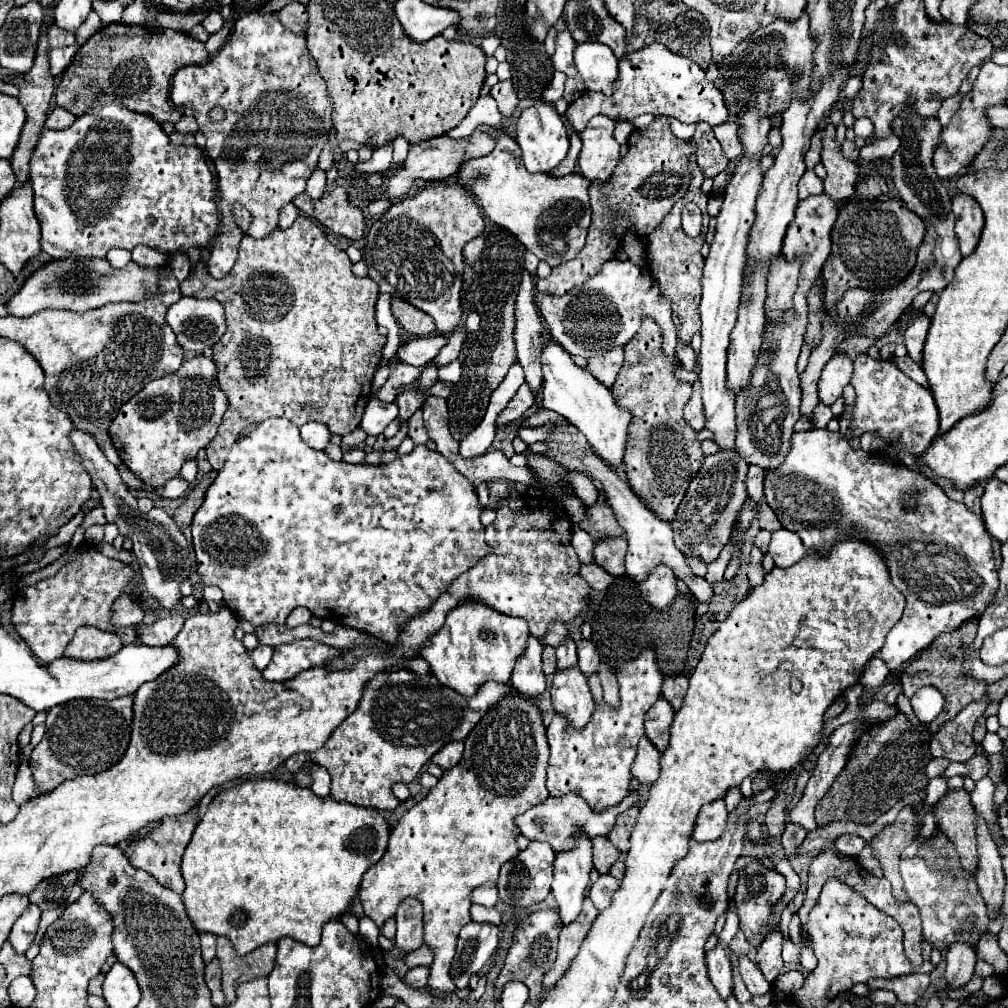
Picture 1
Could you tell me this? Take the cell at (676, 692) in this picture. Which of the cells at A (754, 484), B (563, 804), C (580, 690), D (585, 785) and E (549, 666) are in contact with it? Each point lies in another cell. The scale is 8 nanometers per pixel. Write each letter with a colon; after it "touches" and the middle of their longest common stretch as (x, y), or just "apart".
A: apart
B: apart
C: apart
D: touches (661, 685)
E: apart

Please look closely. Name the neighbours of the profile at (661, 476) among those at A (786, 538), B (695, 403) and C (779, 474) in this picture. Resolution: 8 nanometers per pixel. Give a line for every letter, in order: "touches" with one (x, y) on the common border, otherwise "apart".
A: apart
B: touches (683, 409)
C: apart

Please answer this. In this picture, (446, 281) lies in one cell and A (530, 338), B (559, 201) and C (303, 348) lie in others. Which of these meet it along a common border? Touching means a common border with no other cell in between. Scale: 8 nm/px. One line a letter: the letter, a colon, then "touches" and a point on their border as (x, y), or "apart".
A: apart
B: touches (471, 198)
C: touches (375, 282)

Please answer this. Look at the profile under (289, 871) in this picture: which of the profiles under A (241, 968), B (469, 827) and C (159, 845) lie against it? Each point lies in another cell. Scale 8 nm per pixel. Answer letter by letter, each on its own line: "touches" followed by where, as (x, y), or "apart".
A: touches (248, 952)
B: touches (375, 863)
C: touches (183, 855)

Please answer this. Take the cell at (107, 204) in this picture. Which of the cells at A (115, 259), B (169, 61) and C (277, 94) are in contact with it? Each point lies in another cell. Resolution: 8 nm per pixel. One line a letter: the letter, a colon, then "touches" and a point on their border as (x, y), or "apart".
A: touches (117, 247)
B: touches (130, 108)
C: touches (218, 216)

